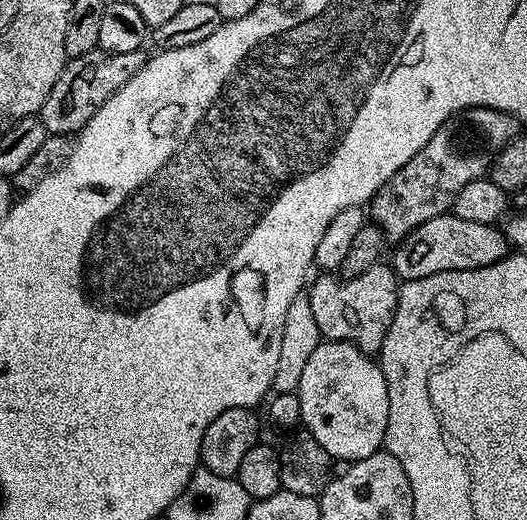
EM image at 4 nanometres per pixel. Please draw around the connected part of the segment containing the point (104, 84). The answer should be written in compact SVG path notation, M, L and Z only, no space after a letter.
M145 49L136 52L108 52L93 50L84 56L69 59L60 72L60 80L56 80L52 92L48 92L48 100L44 100L40 117L47 135L77 135L92 116L146 63L148 54Z

